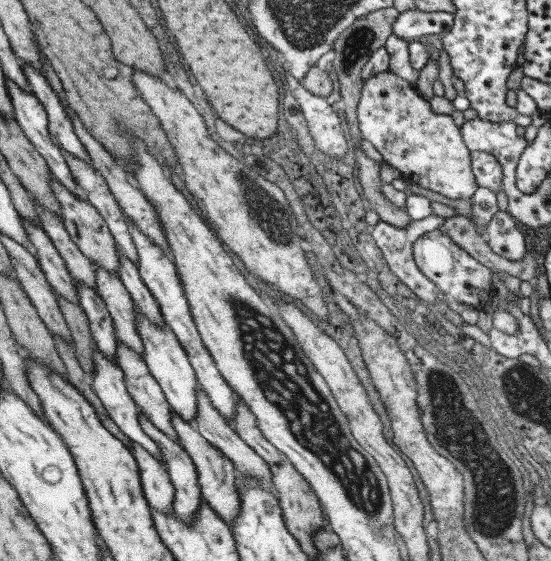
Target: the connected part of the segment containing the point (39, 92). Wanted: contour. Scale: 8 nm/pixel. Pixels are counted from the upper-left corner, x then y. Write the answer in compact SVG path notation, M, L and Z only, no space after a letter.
M21 65L23 73L41 105L44 107L48 118L48 128L51 136L57 140L58 145L73 154L76 158L91 164L91 158L84 148L78 136L74 134L72 120L65 112L64 105L60 102L58 94L50 88L49 82L42 73L39 73L32 65Z

